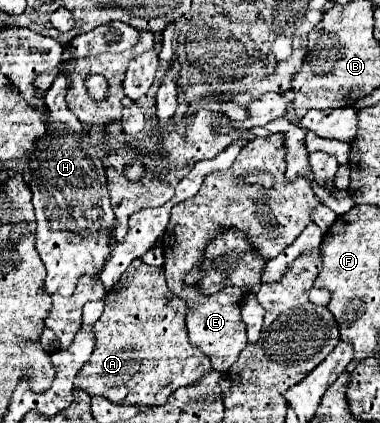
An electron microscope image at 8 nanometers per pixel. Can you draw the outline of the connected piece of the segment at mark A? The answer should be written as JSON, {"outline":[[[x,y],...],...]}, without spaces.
{"outline":[[[135,259],[129,269],[123,273],[121,281],[115,283],[115,289],[107,293],[105,297],[105,309],[103,315],[95,321],[93,333],[95,333],[95,349],[91,353],[91,359],[83,365],[79,375],[75,377],[75,389],[85,391],[87,395],[99,395],[113,403],[123,405],[163,405],[167,397],[177,387],[187,387],[195,383],[201,375],[211,371],[209,359],[195,349],[189,343],[185,323],[185,301],[179,297],[173,297],[169,287],[165,285],[163,269],[161,267],[149,267]]]}

